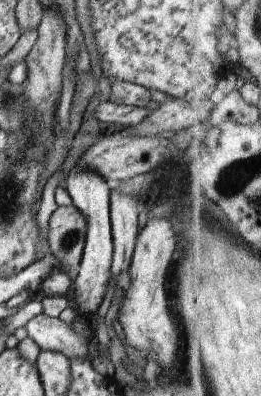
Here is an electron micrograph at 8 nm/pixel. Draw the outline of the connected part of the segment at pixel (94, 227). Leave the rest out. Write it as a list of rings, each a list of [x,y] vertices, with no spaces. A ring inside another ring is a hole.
[[[75,165],[69,172],[65,181],[66,189],[75,205],[87,221],[87,237],[82,253],[79,273],[74,281],[75,289],[71,291],[70,299],[75,302],[77,313],[98,313],[99,307],[105,297],[107,285],[110,279],[110,267],[113,255],[113,242],[110,224],[110,199],[111,186],[105,177],[101,177],[97,171],[87,169],[83,165]]]

